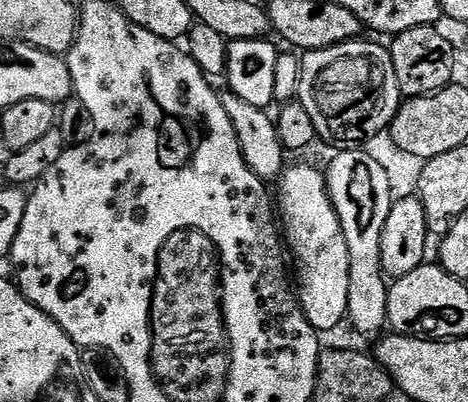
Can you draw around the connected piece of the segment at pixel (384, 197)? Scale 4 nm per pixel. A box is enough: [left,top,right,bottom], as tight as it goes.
[324,147,396,337]

